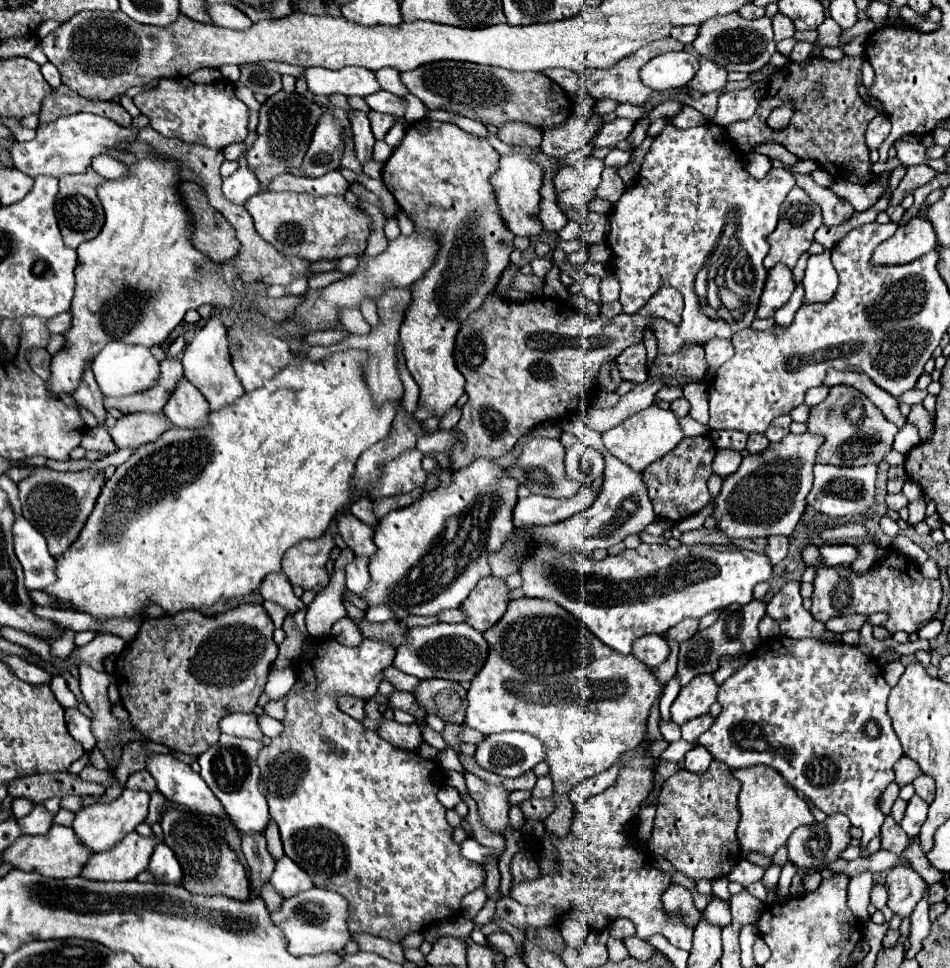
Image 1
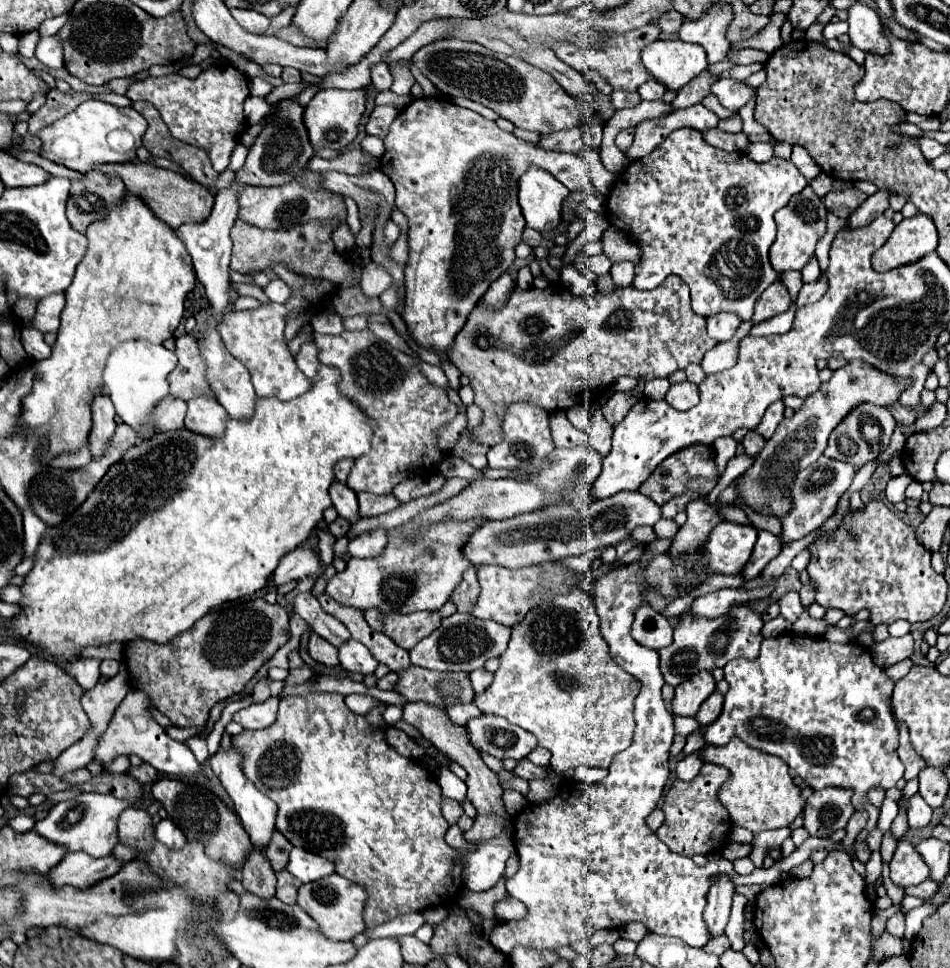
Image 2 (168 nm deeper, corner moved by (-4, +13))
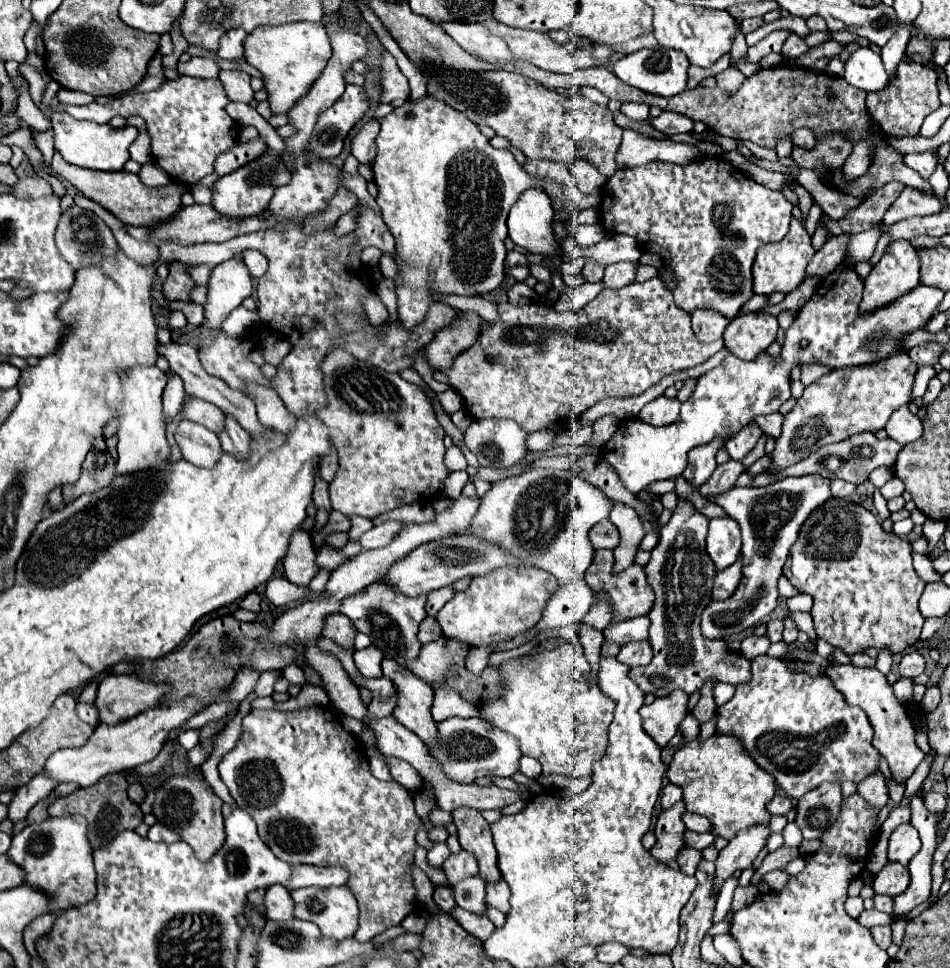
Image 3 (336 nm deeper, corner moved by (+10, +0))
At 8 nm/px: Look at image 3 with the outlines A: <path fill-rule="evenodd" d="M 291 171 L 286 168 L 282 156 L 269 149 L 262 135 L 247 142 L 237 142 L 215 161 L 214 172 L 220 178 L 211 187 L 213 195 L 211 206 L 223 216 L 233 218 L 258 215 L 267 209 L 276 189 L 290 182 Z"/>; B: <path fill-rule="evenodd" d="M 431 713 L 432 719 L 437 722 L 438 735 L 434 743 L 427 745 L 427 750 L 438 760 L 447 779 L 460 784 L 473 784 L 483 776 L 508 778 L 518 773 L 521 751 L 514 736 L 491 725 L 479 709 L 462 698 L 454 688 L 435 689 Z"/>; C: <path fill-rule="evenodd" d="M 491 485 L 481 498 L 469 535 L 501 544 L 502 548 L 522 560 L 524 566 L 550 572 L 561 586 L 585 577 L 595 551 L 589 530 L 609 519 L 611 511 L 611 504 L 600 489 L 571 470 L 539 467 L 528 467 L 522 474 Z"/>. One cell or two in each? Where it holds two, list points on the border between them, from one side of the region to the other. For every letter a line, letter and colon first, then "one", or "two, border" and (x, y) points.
A: two, border (268, 149), (258, 157), (247, 161), (230, 173), (225, 173), (220, 177)
B: two, border (481, 716), (465, 718), (454, 716), (440, 720), (437, 723)
C: one

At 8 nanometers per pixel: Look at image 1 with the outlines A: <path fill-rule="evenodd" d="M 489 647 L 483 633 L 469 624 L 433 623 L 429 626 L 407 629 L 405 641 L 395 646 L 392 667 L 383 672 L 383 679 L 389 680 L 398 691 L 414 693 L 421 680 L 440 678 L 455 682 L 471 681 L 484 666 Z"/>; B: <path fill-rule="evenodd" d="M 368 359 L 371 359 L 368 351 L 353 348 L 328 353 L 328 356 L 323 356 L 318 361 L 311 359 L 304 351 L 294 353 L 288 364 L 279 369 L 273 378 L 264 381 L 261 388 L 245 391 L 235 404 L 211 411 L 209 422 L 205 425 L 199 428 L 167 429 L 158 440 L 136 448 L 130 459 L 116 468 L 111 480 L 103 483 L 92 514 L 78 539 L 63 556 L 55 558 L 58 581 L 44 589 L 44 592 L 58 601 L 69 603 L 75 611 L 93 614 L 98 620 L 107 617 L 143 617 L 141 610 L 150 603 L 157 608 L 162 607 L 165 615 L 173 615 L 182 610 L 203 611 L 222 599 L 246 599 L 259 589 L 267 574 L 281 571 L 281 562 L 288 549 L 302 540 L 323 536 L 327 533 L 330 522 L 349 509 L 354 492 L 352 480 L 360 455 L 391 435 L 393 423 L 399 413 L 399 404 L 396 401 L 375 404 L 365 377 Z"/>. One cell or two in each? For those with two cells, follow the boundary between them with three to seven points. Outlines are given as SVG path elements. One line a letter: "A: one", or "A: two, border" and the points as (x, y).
A: two, border (392, 665), (406, 673), (420, 680)
B: one

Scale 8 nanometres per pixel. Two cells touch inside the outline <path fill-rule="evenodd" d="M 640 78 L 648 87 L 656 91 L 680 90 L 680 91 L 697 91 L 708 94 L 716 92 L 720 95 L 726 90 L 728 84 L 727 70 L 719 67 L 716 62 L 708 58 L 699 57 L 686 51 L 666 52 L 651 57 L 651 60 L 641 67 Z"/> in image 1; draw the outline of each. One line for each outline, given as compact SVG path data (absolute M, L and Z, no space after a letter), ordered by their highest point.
M686 51L666 52L651 57L651 60L641 67L640 78L648 87L656 91L680 90L698 72L699 56Z
M699 57L698 72L688 81L680 91L697 91L699 93L708 94L709 92L716 92L720 95L726 90L728 84L727 70L719 67L716 62L708 58Z

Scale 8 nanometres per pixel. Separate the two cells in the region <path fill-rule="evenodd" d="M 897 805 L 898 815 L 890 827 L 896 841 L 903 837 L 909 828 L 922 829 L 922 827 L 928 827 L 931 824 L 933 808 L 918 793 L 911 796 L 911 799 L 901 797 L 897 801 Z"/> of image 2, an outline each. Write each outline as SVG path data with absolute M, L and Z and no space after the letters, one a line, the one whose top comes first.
M915 793L908 800L907 814L908 825L910 829L922 829L922 827L928 827L932 821L933 808L924 801L924 798Z
M901 797L900 800L897 801L898 805L898 815L893 820L890 831L892 831L892 835L894 835L894 838L896 841L900 839L900 837L903 837L907 830L910 828L908 825L908 814L907 814L907 806L908 806L908 800L905 799L905 797Z

